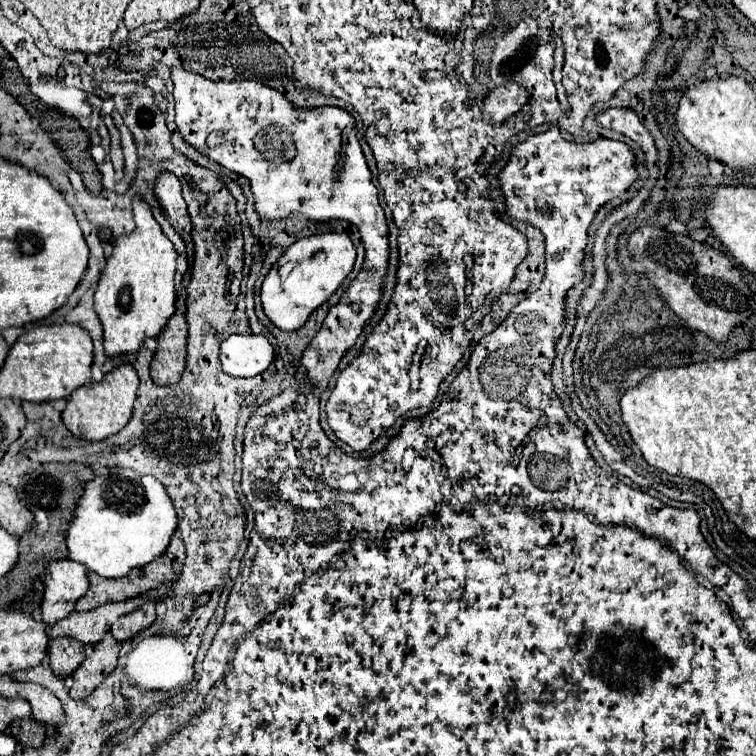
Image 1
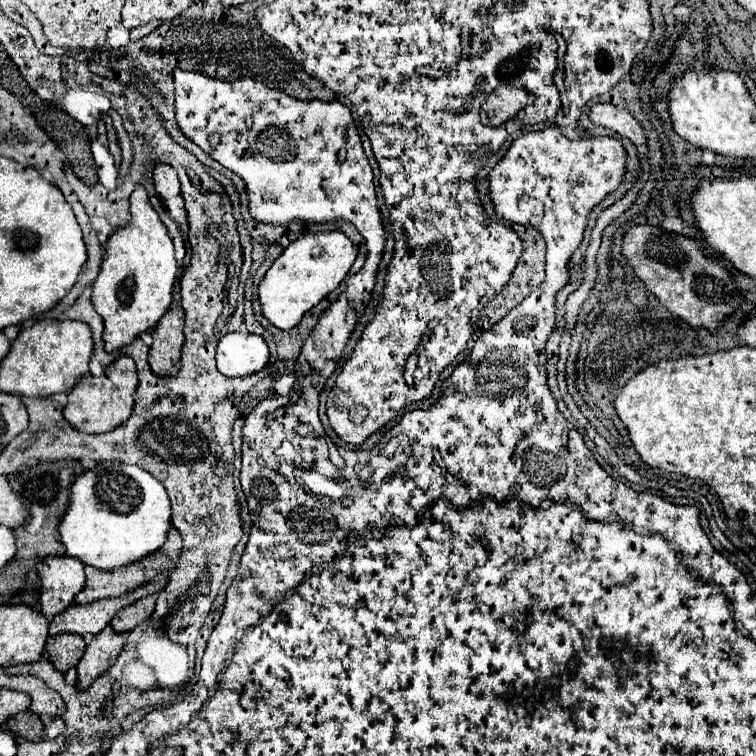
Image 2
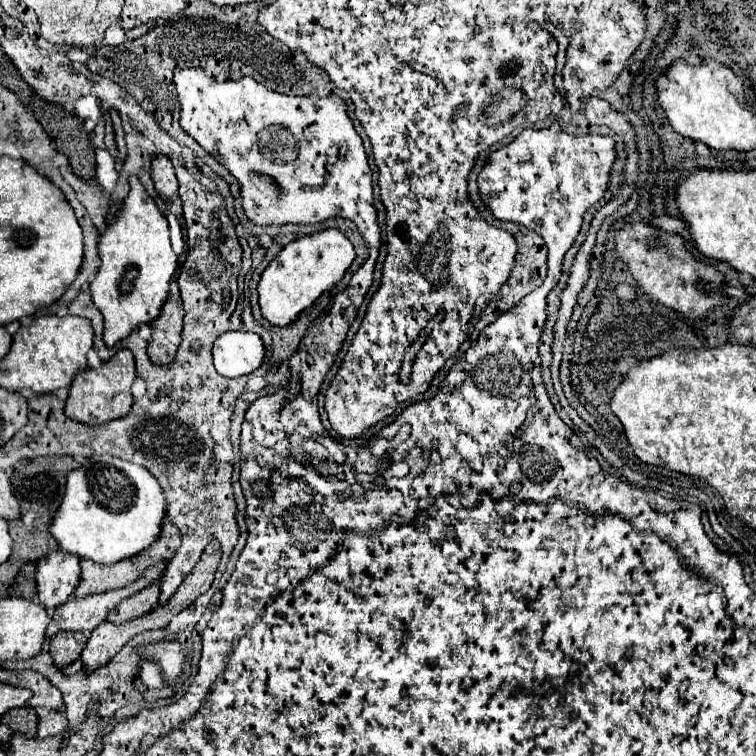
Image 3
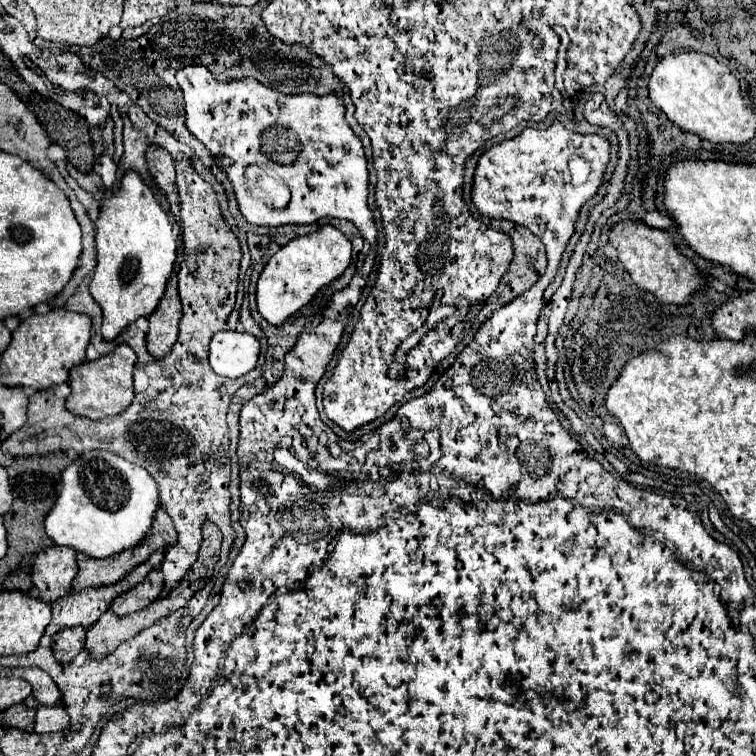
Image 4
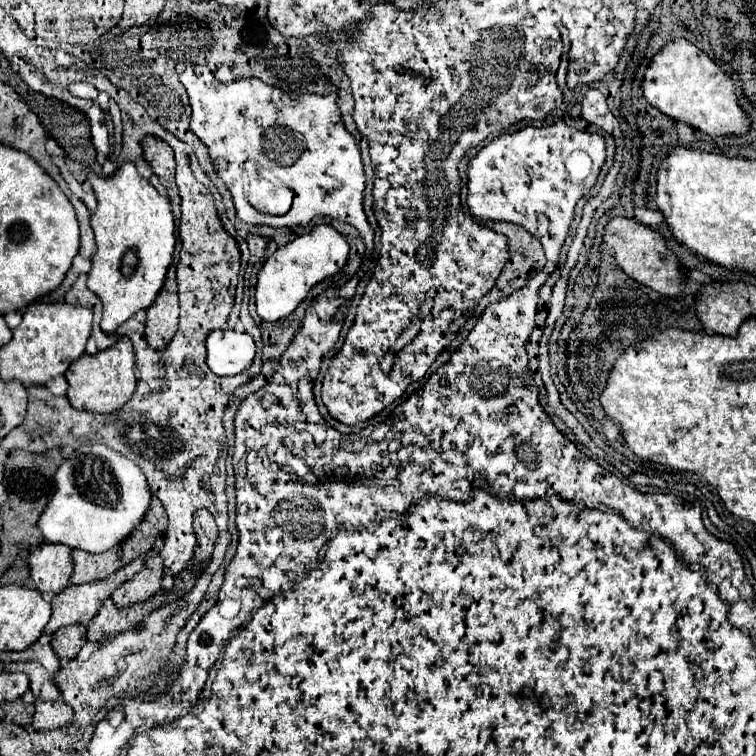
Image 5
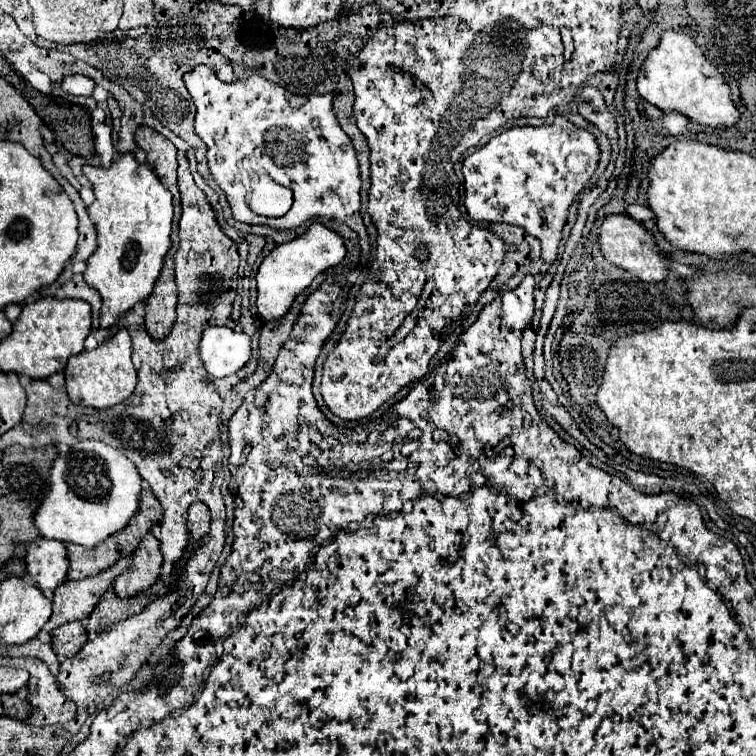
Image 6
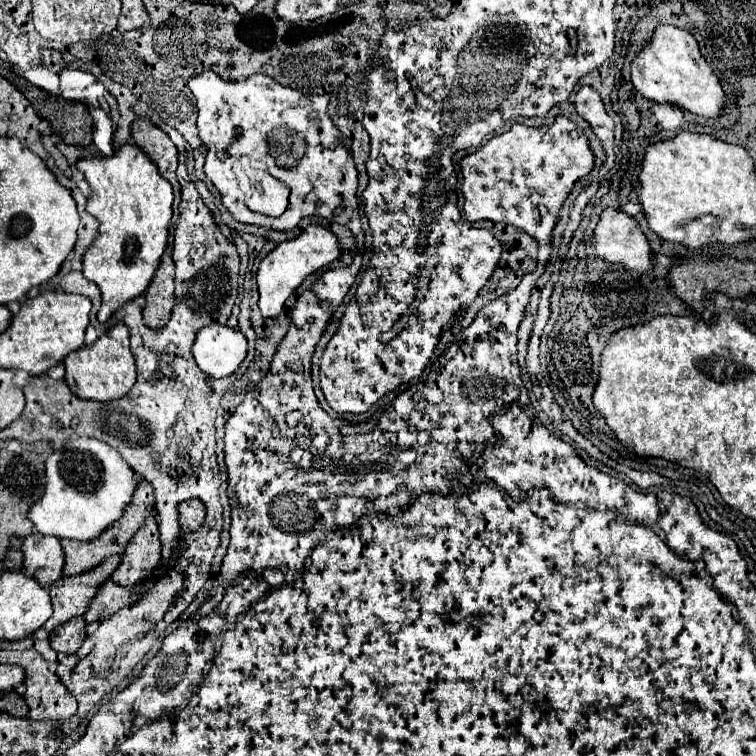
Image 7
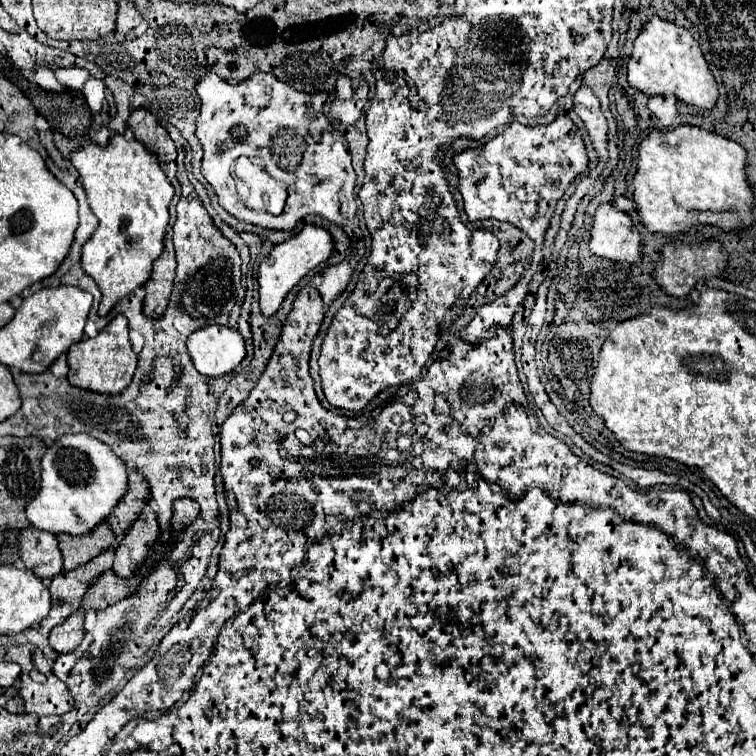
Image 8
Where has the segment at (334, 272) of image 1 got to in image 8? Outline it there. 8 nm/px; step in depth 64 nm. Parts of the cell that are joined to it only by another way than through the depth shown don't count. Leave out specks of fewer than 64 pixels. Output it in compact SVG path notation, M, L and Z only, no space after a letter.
M306 224L296 236L292 236L290 240L284 240L280 244L276 244L272 248L272 252L262 260L260 268L258 268L258 284L260 284L260 310L264 316L272 316L282 300L286 298L286 294L290 292L290 288L294 284L298 284L298 280L308 274L312 268L316 268L320 262L324 262L326 258L330 258L332 254L332 236L314 224Z

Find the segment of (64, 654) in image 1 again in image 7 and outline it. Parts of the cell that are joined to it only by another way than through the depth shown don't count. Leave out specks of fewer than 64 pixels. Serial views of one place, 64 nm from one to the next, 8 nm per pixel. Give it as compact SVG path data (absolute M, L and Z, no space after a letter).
M74 616L72 620L68 620L68 624L60 624L60 628L54 628L50 632L50 646L58 654L74 654L86 638L84 626L84 616Z

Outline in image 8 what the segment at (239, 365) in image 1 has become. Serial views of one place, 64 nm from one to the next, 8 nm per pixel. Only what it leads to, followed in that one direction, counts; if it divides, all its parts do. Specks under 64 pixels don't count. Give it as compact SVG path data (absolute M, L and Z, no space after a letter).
M206 326L186 340L196 370L204 376L224 376L244 358L244 338L228 326Z

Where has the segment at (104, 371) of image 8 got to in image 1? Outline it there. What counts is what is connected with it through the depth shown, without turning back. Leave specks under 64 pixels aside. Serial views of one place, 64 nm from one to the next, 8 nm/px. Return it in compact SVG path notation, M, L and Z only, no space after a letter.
M124 362L112 372L108 372L100 382L88 382L86 386L72 392L72 396L68 398L68 406L62 412L62 422L78 438L86 438L92 442L104 440L120 432L128 424L136 400L136 390L138 390L136 370L130 362Z

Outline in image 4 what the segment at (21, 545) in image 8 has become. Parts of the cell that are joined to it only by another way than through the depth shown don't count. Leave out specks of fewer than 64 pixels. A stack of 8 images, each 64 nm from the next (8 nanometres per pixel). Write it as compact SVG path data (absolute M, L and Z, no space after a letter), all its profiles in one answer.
M48 546L38 552L32 562L32 582L46 602L70 592L76 572L76 552L72 552L72 548Z

